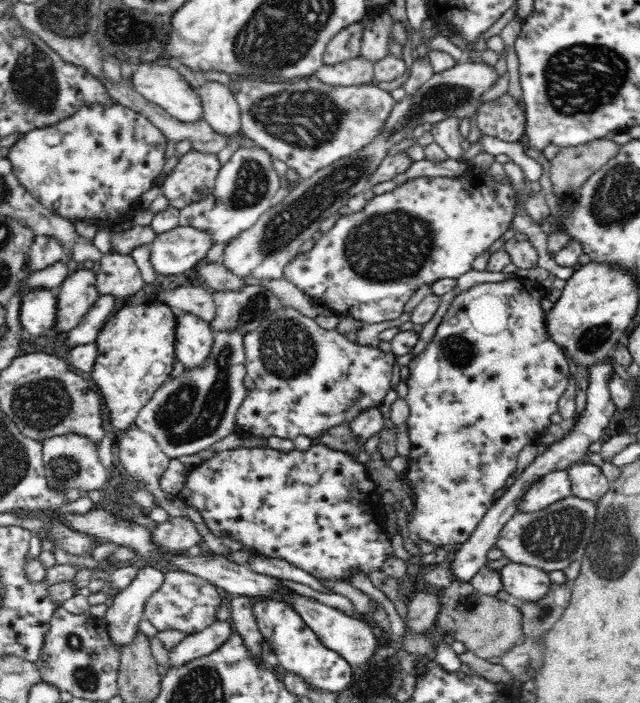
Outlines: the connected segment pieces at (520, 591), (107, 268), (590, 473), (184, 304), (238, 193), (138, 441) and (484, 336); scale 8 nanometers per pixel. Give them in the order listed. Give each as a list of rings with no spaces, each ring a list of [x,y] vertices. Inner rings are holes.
[[[514,562],[500,570],[503,590],[518,606],[540,603],[551,592],[553,582],[548,574],[540,568]]]
[[[105,254],[95,269],[95,287],[101,296],[124,300],[144,288],[140,270],[130,254]]]
[[[575,463],[567,470],[572,483],[572,495],[598,502],[610,490],[610,482],[596,465]]]
[[[178,286],[175,289],[162,291],[156,295],[156,298],[175,310],[182,309],[196,314],[207,322],[212,322],[216,314],[216,303],[213,301],[212,295],[206,291],[205,286]]]
[[[264,148],[237,149],[228,162],[220,167],[214,188],[202,200],[194,201],[179,210],[179,226],[191,226],[210,237],[211,244],[230,244],[230,241],[248,230],[274,206],[276,193],[282,187],[273,169],[272,156]]]
[[[132,426],[125,431],[122,438],[117,439],[115,448],[118,450],[119,458],[128,474],[142,482],[142,488],[151,490],[155,495],[155,499],[162,500],[162,509],[165,509],[171,517],[182,517],[190,520],[188,517],[189,508],[184,506],[182,502],[178,502],[175,498],[172,499],[167,496],[160,488],[159,480],[162,474],[166,472],[172,459],[168,458],[168,456],[162,452],[162,449],[158,446],[158,443],[154,440],[152,435],[143,431],[138,426]]]
[[[506,279],[502,282],[482,283],[478,286],[458,294],[452,300],[450,307],[442,316],[436,333],[430,339],[423,353],[413,358],[409,366],[409,379],[407,381],[408,393],[405,397],[409,408],[407,420],[407,433],[412,445],[410,454],[407,456],[409,468],[405,478],[407,478],[408,492],[413,496],[413,506],[410,522],[405,527],[406,537],[413,543],[419,545],[420,542],[429,542],[434,547],[450,547],[451,545],[461,545],[466,543],[474,533],[478,524],[487,510],[494,504],[497,495],[503,491],[504,484],[515,472],[516,462],[520,451],[526,444],[538,439],[538,436],[548,428],[550,415],[557,410],[558,401],[562,394],[566,392],[570,384],[570,371],[565,354],[556,343],[552,342],[546,334],[544,325],[545,312],[540,306],[540,299],[545,296],[546,290],[536,281],[529,279]]]

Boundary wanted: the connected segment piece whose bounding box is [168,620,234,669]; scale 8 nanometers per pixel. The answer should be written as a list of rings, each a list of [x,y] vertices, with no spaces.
[[[216,620],[202,632],[187,635],[180,643],[169,650],[168,667],[178,669],[194,660],[209,656],[221,644],[224,644],[234,632],[232,624]]]

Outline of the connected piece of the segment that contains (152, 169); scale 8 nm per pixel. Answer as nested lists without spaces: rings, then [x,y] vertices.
[[[117,104],[117,106],[114,107],[89,105],[88,107],[80,108],[80,110],[78,110],[78,112],[70,119],[64,120],[56,127],[42,128],[41,130],[24,134],[23,137],[17,139],[9,148],[7,159],[10,161],[14,177],[18,179],[20,185],[22,185],[34,199],[40,201],[56,215],[60,215],[61,217],[70,220],[74,219],[75,221],[83,218],[98,218],[98,220],[107,220],[110,218],[110,220],[117,220],[119,223],[120,218],[124,218],[124,213],[127,210],[131,209],[136,211],[141,208],[139,205],[140,197],[142,197],[142,194],[153,188],[152,184],[159,176],[159,172],[162,170],[165,161],[164,156],[166,156],[166,148],[168,148],[168,140],[162,134],[162,131],[154,127],[154,124],[150,123],[150,121],[132,111],[130,108],[120,104]]]

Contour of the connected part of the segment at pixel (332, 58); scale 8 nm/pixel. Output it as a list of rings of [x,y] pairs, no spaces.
[[[358,22],[338,32],[324,52],[323,64],[333,66],[358,59],[361,56],[364,28],[366,24]]]

